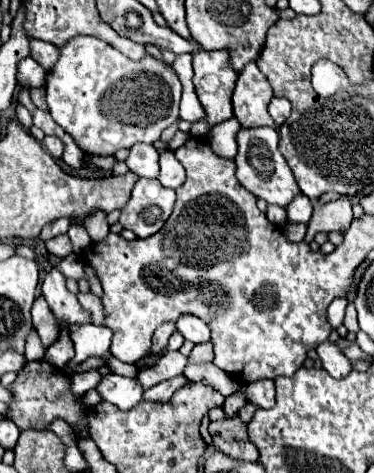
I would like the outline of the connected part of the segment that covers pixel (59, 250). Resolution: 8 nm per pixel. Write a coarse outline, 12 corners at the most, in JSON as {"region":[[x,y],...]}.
{"region":[[66,234],[48,240],[49,253],[65,257],[73,252]]}

